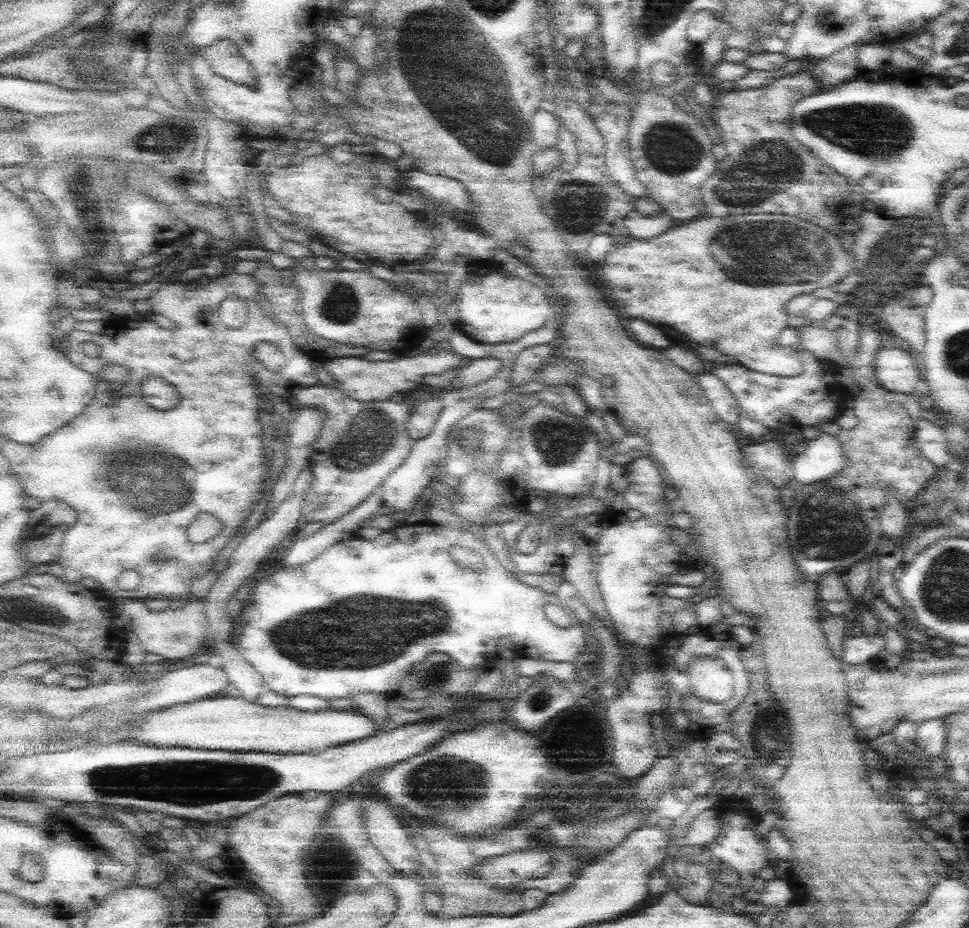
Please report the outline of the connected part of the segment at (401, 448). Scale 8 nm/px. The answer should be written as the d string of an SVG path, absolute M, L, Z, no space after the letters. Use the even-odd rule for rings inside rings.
M477 358L465 364L457 370L455 378L451 378L449 386L445 388L433 388L431 392L417 392L413 398L407 396L401 402L381 400L381 402L359 402L355 398L343 396L343 392L335 386L321 386L315 384L305 390L295 390L291 394L291 402L297 408L307 406L319 406L327 412L327 422L321 428L321 434L317 442L313 444L313 452L309 456L309 470L311 470L311 484L301 496L301 522L313 524L321 522L323 528L333 524L335 520L341 520L347 512L357 508L363 500L367 500L383 480L397 470L401 464L405 464L411 446L415 440L407 432L407 424L411 418L413 408L427 396L441 396L447 402L451 398L457 398L461 390L479 386L493 378L501 370L499 358Z

